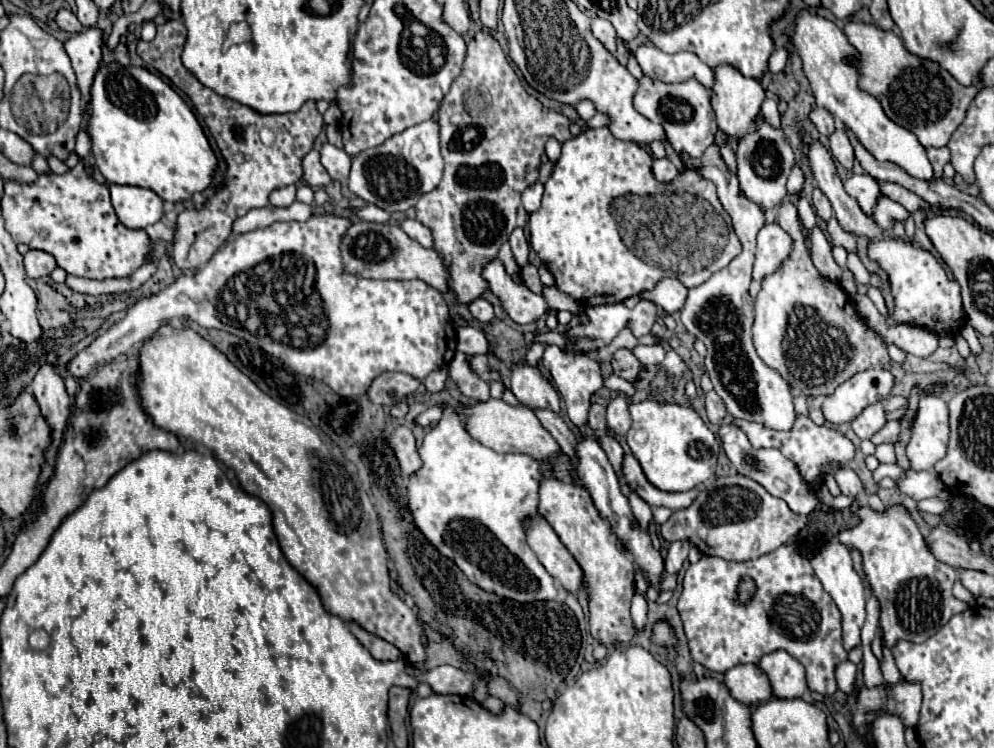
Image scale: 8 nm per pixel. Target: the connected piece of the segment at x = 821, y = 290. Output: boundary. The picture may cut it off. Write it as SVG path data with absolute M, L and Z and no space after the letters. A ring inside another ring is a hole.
M783 202L777 222L795 240L795 248L789 260L771 276L763 280L761 292L755 298L755 324L753 344L759 358L803 396L829 396L849 380L853 374L877 368L889 362L885 344L875 336L873 330L859 318L849 294L839 286L823 278L813 266L805 238L799 228L797 208L791 202ZM791 320L791 358L785 348L787 328Z

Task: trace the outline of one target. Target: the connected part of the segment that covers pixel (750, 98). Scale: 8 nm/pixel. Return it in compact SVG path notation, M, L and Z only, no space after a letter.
M721 64L713 68L715 74L715 84L711 88L711 106L717 114L717 124L719 128L727 134L727 138L741 138L747 132L755 130L755 116L761 108L761 102L765 100L765 90L755 78L745 78L735 66Z

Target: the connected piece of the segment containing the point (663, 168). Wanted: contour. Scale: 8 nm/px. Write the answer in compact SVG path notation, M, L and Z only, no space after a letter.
M667 158L653 160L653 176L657 182L671 182L673 178L677 178L677 174L679 174L679 170Z

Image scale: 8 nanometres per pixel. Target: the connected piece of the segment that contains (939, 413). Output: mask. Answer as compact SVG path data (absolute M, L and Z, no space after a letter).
M923 394L919 398L917 418L913 422L913 436L907 444L907 456L915 472L933 470L945 456L949 440L949 408L937 394Z

